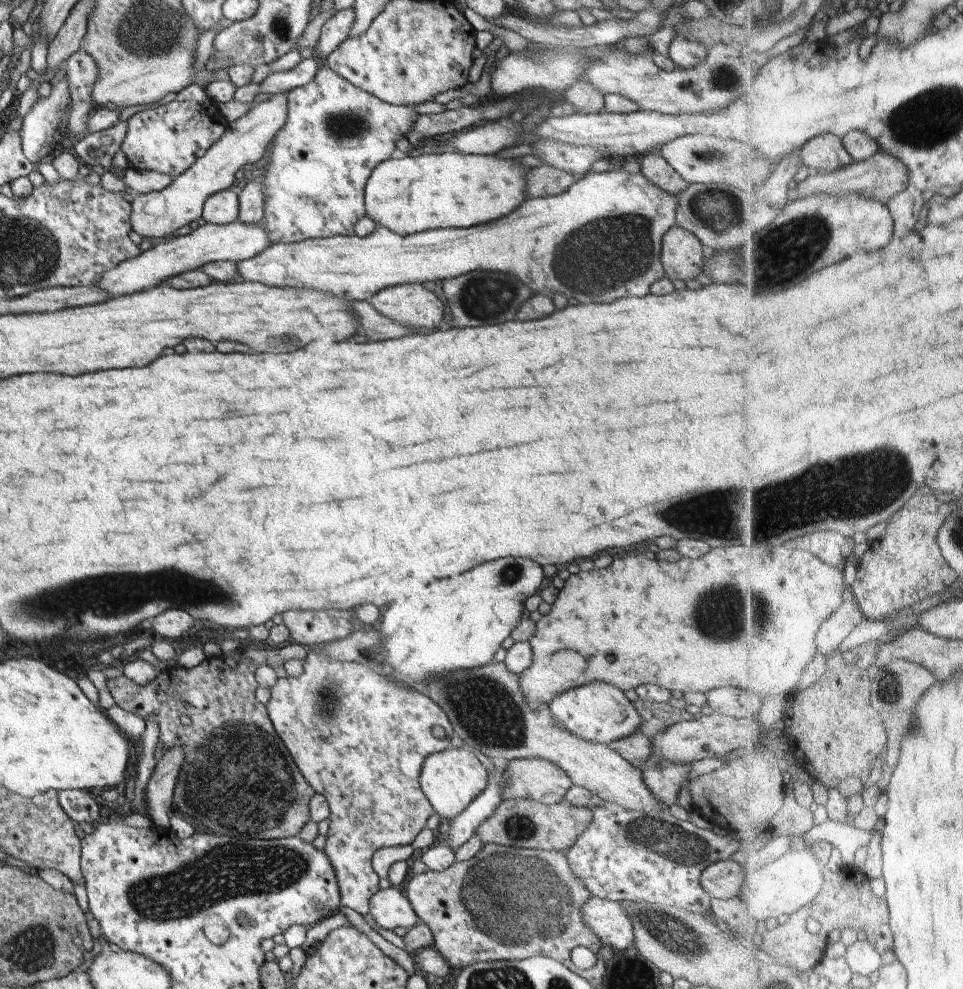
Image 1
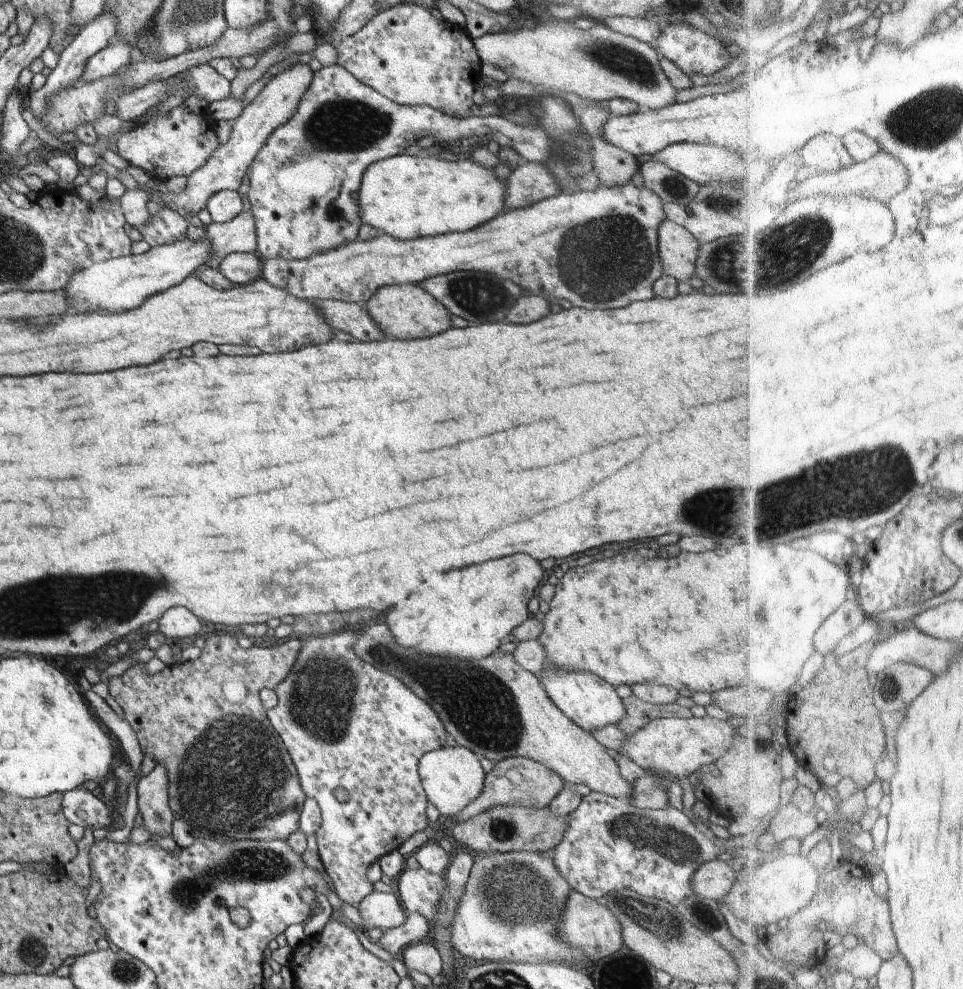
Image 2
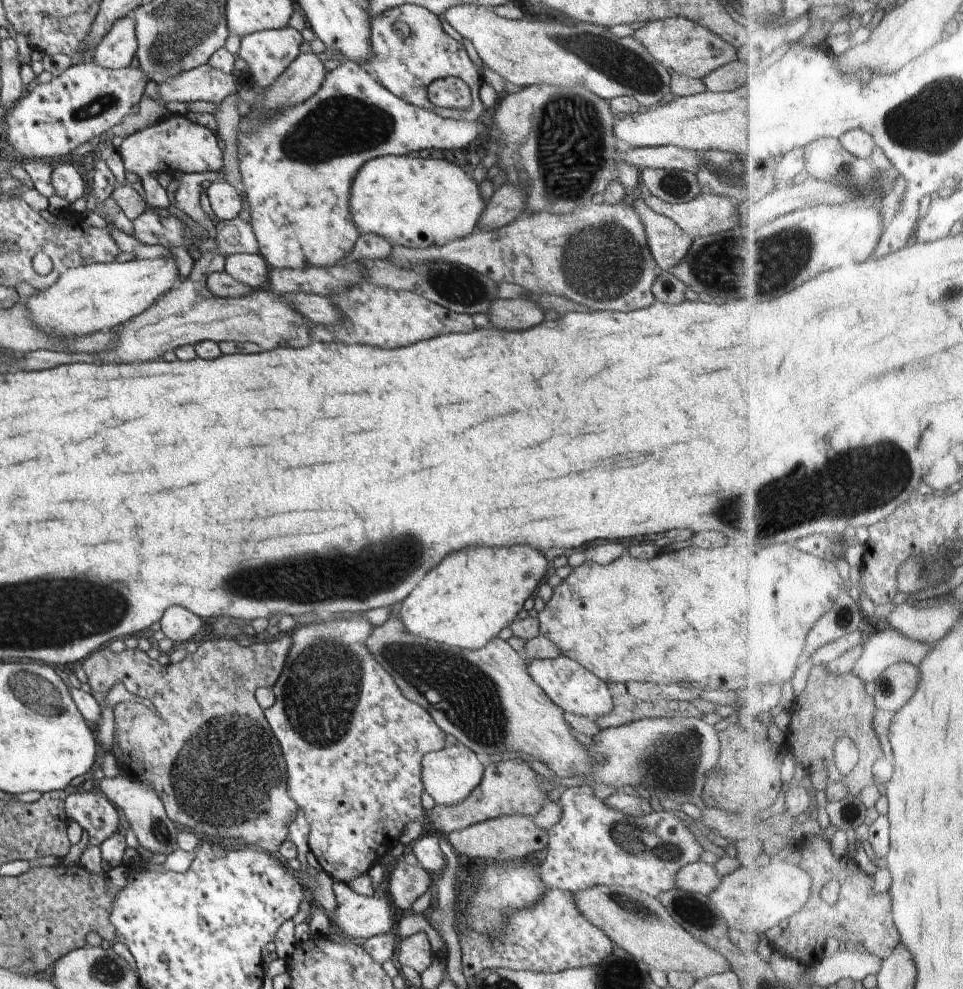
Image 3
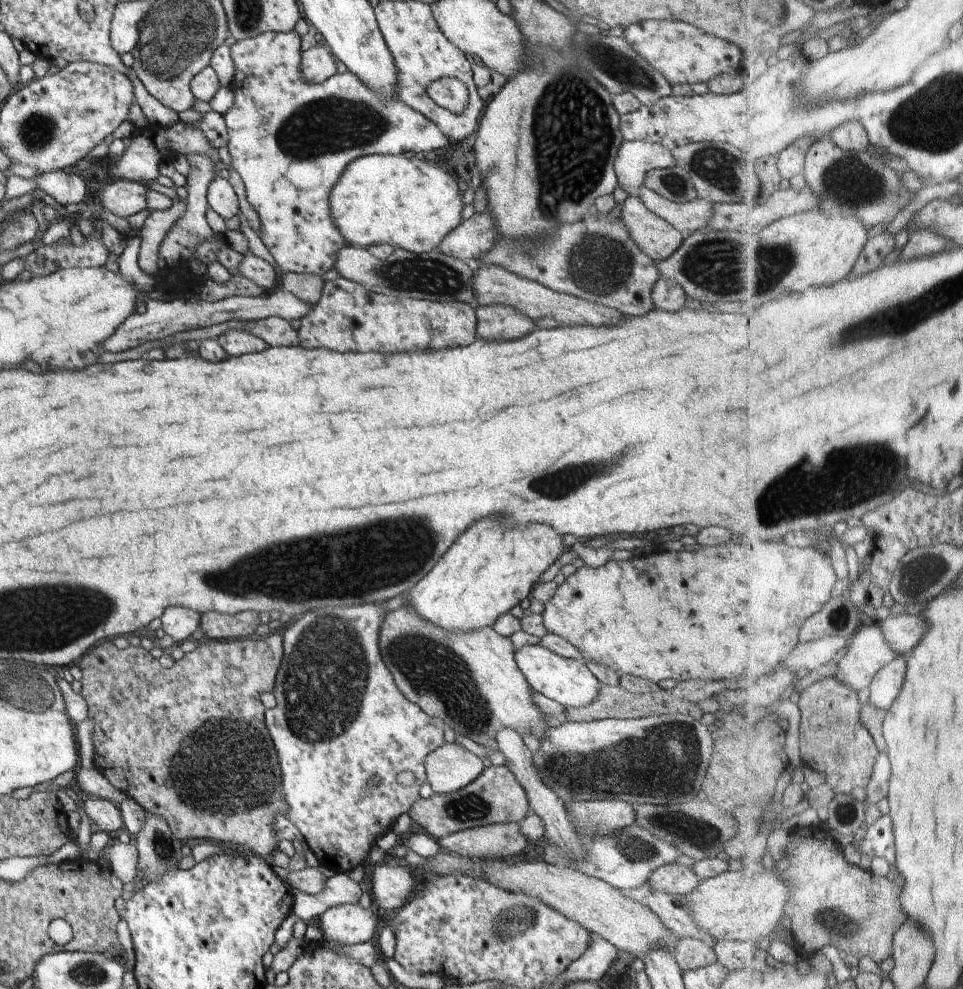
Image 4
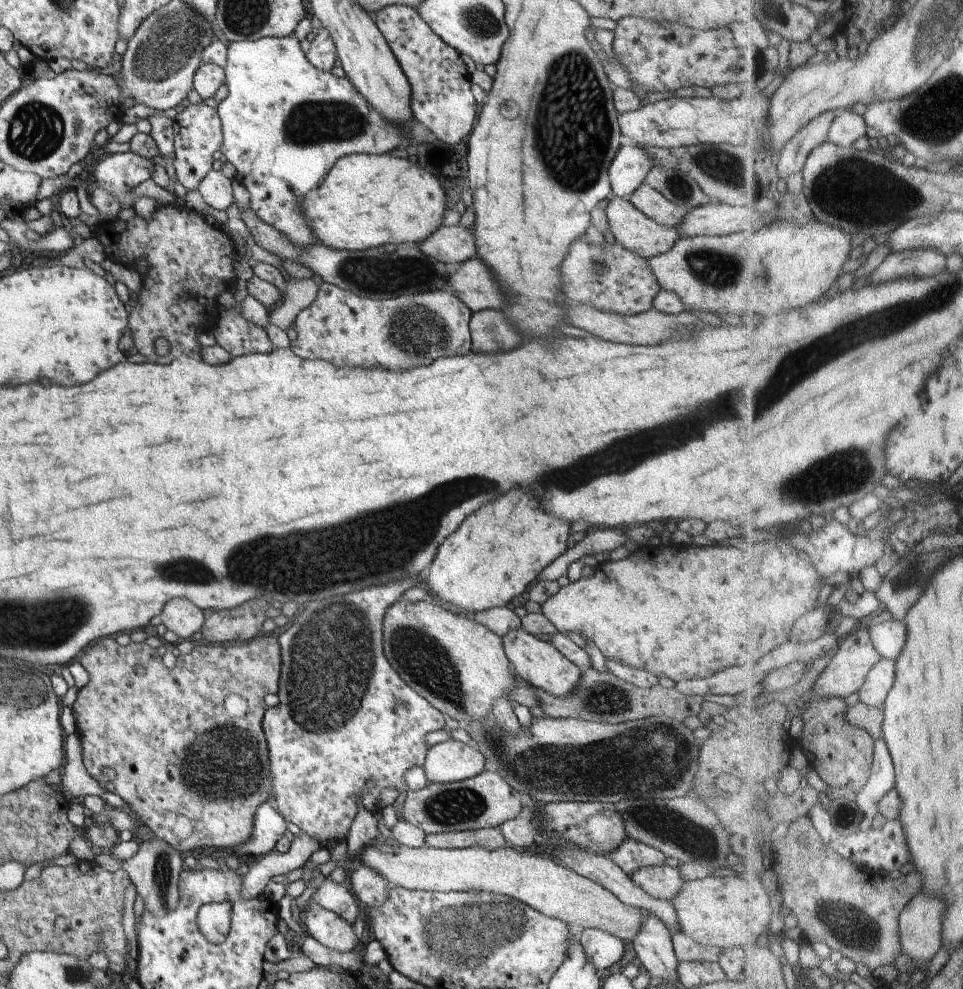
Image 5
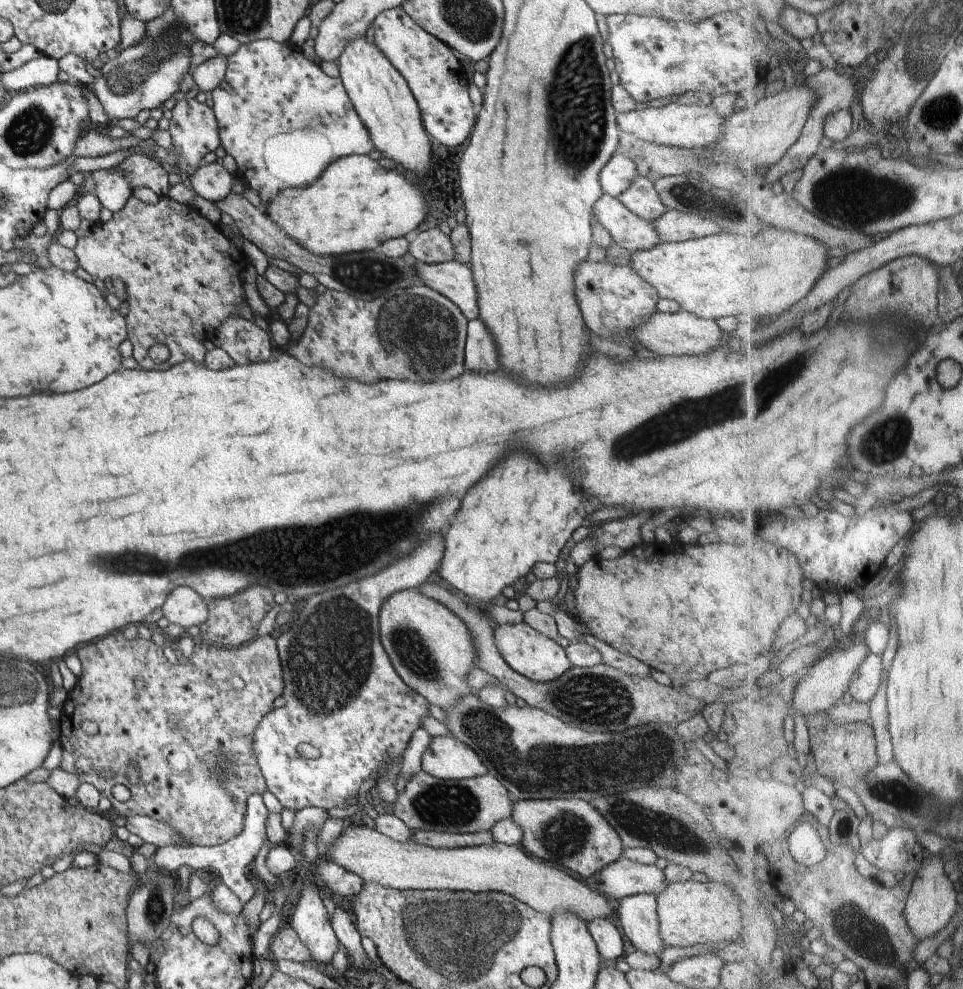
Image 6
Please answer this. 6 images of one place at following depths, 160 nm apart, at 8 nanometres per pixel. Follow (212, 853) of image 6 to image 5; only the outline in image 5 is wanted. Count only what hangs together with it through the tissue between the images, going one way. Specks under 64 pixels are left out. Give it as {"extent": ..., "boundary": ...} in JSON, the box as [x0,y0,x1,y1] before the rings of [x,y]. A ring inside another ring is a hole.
{"extent":[229,802,286,860],"boundary":[[[266,802],[262,803],[255,812],[250,838],[229,851],[241,860],[246,854],[261,857],[275,849],[279,838],[286,832],[285,818]]]}

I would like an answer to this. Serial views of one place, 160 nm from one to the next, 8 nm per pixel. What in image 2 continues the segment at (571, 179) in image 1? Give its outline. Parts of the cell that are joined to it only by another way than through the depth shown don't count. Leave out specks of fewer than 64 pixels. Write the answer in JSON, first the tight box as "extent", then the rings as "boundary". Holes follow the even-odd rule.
{"extent":[504,161,560,210],"boundary":[[[530,161],[525,166],[516,167],[505,182],[504,204],[505,210],[521,209],[545,198],[560,194],[557,180],[542,164]]]}

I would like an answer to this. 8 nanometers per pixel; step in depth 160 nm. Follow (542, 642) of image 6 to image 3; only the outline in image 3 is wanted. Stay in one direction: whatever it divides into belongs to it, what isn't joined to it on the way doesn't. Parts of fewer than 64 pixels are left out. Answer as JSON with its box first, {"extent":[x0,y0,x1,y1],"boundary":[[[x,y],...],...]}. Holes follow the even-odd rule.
{"extent":[527,654,613,720],"boundary":[[[561,654],[554,659],[532,660],[527,666],[528,673],[538,687],[542,688],[546,695],[564,711],[594,720],[613,709],[613,695],[606,683],[575,660]]]}

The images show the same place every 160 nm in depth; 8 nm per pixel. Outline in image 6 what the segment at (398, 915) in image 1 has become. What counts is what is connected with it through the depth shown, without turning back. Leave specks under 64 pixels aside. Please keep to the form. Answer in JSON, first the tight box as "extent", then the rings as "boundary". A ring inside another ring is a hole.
{"extent":[290,880,339,963],"boundary":[[[314,880],[305,883],[290,925],[308,948],[312,963],[331,962],[334,954],[338,952],[339,940],[322,903],[320,887]]]}

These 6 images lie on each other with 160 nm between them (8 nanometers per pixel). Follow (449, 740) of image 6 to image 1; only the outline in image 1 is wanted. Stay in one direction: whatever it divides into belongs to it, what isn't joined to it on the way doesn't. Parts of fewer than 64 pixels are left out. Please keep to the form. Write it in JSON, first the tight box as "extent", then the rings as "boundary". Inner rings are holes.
{"extent":[419,746,490,819],"boundary":[[[452,746],[443,751],[432,753],[424,759],[419,783],[424,796],[430,801],[433,809],[444,818],[453,819],[477,797],[488,785],[490,774],[474,754],[474,750],[463,746]]]}

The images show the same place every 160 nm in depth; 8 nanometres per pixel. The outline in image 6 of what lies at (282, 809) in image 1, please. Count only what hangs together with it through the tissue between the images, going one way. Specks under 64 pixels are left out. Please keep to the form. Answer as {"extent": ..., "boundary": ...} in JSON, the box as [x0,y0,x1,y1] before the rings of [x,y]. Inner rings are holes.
{"extent":[59,630,283,846],"boundary":[[[123,630],[112,632],[78,648],[82,672],[61,710],[59,740],[63,759],[59,768],[78,777],[82,783],[92,783],[110,800],[112,814],[126,818],[147,816],[170,823],[190,846],[223,845],[242,832],[247,798],[267,790],[253,749],[253,738],[262,718],[274,709],[274,700],[283,694],[277,640],[271,635],[256,636],[237,647],[222,647],[197,639],[188,662],[172,664],[153,639],[130,640],[122,633]],[[234,675],[244,680],[241,690],[228,684]],[[130,763],[138,766],[140,776],[136,784],[130,783],[125,775]],[[106,770],[110,772],[108,778],[102,777]],[[118,783],[131,792],[126,802],[118,801],[110,791]]]}

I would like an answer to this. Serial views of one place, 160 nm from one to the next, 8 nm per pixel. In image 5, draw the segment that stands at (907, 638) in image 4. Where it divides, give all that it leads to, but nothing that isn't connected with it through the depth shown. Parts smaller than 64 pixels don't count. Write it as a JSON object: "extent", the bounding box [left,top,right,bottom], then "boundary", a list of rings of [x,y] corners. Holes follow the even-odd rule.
{"extent":[870,618,908,659],"boundary":[[[892,618],[870,629],[876,648],[885,656],[897,659],[908,638],[907,624]]]}

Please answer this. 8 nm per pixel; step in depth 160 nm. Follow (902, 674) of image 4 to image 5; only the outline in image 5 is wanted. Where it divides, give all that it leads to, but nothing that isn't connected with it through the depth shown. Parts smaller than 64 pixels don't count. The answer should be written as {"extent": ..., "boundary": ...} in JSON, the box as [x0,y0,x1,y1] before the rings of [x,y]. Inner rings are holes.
{"extent":[860,657,898,707],"boundary":[[[884,657],[876,667],[870,671],[869,679],[862,687],[860,700],[873,707],[885,706],[888,696],[896,684],[898,674],[898,661]]]}

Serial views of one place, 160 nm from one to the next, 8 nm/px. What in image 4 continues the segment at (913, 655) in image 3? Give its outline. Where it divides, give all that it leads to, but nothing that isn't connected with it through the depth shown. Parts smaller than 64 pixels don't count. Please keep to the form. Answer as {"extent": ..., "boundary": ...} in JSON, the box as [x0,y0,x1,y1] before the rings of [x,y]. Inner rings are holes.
{"extent":[834,623,902,690],"boundary":[[[881,623],[863,626],[854,640],[851,640],[849,651],[839,662],[839,669],[834,677],[851,688],[864,690],[899,656],[902,654],[892,648]]]}

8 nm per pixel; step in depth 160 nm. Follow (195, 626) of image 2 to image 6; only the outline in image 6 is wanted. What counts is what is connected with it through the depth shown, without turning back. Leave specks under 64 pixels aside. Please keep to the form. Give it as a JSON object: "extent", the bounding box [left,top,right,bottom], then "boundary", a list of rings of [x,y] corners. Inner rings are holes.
{"extent":[162,586,209,630],"boundary":[[[177,586],[166,597],[162,607],[163,616],[170,623],[184,626],[187,630],[206,622],[209,615],[206,600],[189,586]]]}

